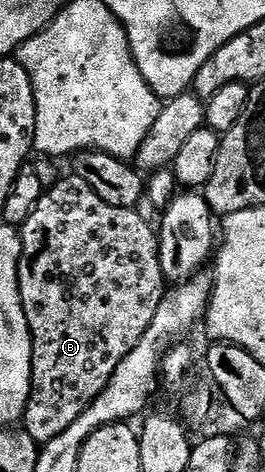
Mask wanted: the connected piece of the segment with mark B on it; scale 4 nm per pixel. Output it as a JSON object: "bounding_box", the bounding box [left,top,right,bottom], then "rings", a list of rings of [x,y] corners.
{"bounding_box":[19,174,165,445],"rings":[[[68,174],[64,180],[59,180],[55,185],[48,187],[44,191],[41,202],[29,214],[29,218],[21,225],[21,235],[23,238],[23,261],[19,264],[19,293],[21,302],[25,310],[25,318],[31,327],[31,345],[33,346],[33,370],[31,371],[31,397],[27,403],[27,409],[23,411],[22,427],[29,433],[38,444],[45,445],[57,434],[65,434],[85,410],[98,396],[103,393],[105,386],[109,386],[111,375],[127,354],[145,338],[145,330],[149,330],[149,322],[153,322],[153,314],[157,314],[157,306],[161,306],[165,295],[165,277],[163,274],[162,260],[159,257],[161,240],[155,237],[155,232],[151,229],[151,224],[135,208],[118,208],[109,206],[105,198],[98,196],[85,182],[85,178],[74,174]]]}

